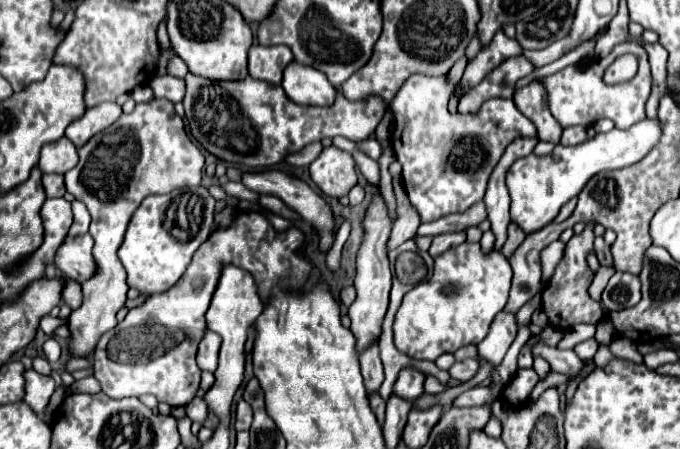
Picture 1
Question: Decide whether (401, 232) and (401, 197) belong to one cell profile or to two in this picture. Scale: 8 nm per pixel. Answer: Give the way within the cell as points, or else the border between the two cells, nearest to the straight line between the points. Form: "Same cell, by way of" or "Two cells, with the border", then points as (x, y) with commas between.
Same cell, by way of (406, 215)

